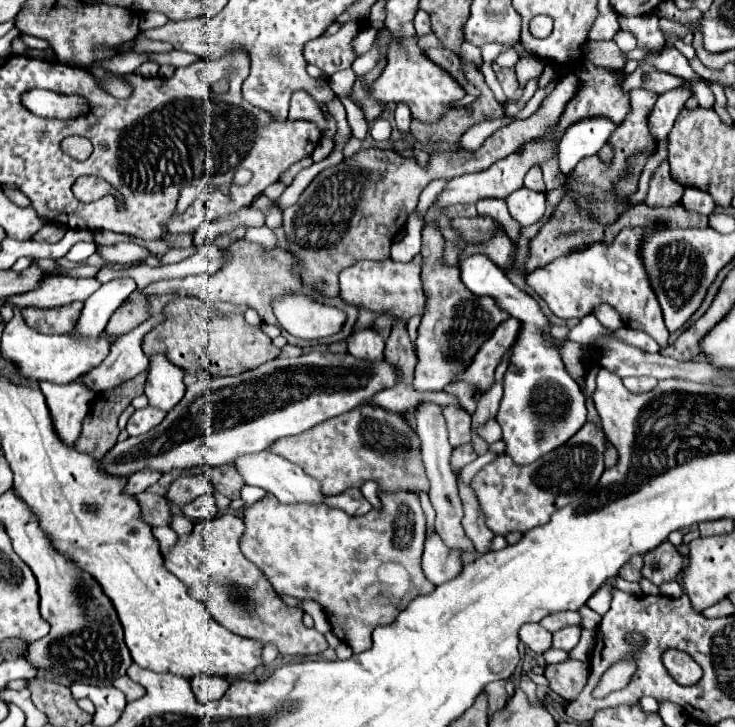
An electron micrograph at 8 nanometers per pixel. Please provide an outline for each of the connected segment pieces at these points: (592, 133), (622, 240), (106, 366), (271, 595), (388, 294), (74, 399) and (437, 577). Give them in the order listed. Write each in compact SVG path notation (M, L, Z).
M588 118L566 130L560 140L558 164L564 174L570 174L586 154L596 154L608 136L614 132L616 124L606 118Z
M624 228L614 238L614 242L610 246L608 244L592 244L592 246L584 248L582 252L572 252L568 256L562 256L562 258L550 262L548 266L538 268L528 274L526 282L538 292L538 296L544 302L548 302L550 310L560 318L582 318L582 316L590 314L594 306L598 306L600 302L606 302L620 312L624 326L628 326L628 328L632 326L634 330L646 332L648 336L652 336L658 342L660 348L666 348L668 346L668 332L666 332L666 326L662 324L662 310L660 310L658 300L656 300L656 296L650 288L650 282L646 278L642 260L638 256L640 242L642 242L642 228Z
M164 312L144 320L132 332L116 338L112 342L112 348L106 360L98 368L92 368L92 372L88 372L84 376L84 382L96 392L100 392L100 390L110 390L126 380L132 380L142 370L146 370L148 366L144 366L146 356L142 352L142 340L146 332L154 330L158 324L162 324L162 320L166 320Z
M218 516L208 522L194 522L192 532L178 536L176 544L168 550L168 554L164 556L164 566L176 578L180 578L188 586L188 592L206 604L210 616L218 624L228 628L230 632L250 638L250 640L258 640L262 646L274 644L280 654L300 654L300 656L322 654L328 648L326 638L320 632L316 632L314 628L306 628L302 624L304 612L300 608L292 608L292 606L284 604L284 600L272 590L272 584L266 580L264 572L256 564L246 560L246 556L242 556L242 552L238 548L238 540L240 540L242 532L244 532L244 522L238 516Z
M420 254L410 262L394 262L390 258L382 262L362 260L340 272L340 298L356 308L388 314L394 322L408 322L412 316L422 316L426 312L426 290L420 276L422 264L424 260Z
M40 382L40 390L52 414L56 436L68 446L74 446L78 436L82 434L82 420L90 408L90 400L94 398L94 394L78 382L70 382L64 386Z
M432 530L426 538L426 548L422 556L422 570L426 578L440 586L452 578L456 578L462 570L462 552L450 552L442 538L438 538L436 530Z

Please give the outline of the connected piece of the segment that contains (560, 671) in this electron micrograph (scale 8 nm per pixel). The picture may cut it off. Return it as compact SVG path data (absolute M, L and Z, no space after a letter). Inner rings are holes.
M566 660L560 664L548 664L544 676L548 680L550 690L570 702L576 700L582 688L586 686L586 680L590 676L590 666L586 662Z

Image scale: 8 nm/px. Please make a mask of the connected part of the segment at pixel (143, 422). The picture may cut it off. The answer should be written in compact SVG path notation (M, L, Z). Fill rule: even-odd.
M146 406L146 408L142 408L142 410L136 410L136 412L130 416L130 420L128 420L128 424L126 424L126 430L128 430L130 436L138 436L138 434L148 432L148 430L152 430L154 426L158 426L158 424L164 420L164 416L166 416L166 412L162 412L160 408Z

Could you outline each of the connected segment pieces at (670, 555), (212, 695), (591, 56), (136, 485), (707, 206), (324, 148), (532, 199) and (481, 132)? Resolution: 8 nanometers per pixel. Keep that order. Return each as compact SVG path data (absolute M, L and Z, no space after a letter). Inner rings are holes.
M662 542L658 548L644 554L642 576L648 578L652 584L662 586L666 582L676 580L682 568L684 556L670 542Z
M198 676L192 680L192 690L200 702L216 702L228 690L228 678L222 676Z
M588 40L585 46L585 57L596 66L611 69L623 69L627 63L626 57L614 41Z
M142 470L142 472L136 472L128 478L126 486L124 486L124 492L126 494L138 494L138 492L144 492L148 486L152 486L156 480L160 478L158 472L150 472L150 470Z
M686 188L684 190L684 198L682 198L682 204L694 212L700 212L700 214L710 214L714 208L716 208L716 202L714 198L704 192L704 190L698 190L698 188Z
M322 138L316 146L311 158L314 162L320 162L327 158L334 148L334 141L329 138Z
M518 188L506 198L508 210L514 220L518 220L522 226L536 224L542 220L544 210L546 210L546 198L540 192L528 190L528 188Z
M498 118L498 120L480 122L480 124L472 126L466 134L462 134L458 146L460 146L462 150L470 150L470 152L472 152L472 150L478 150L478 148L484 144L484 140L486 140L494 130L498 130L500 126L506 126L508 122L510 122L510 118Z

